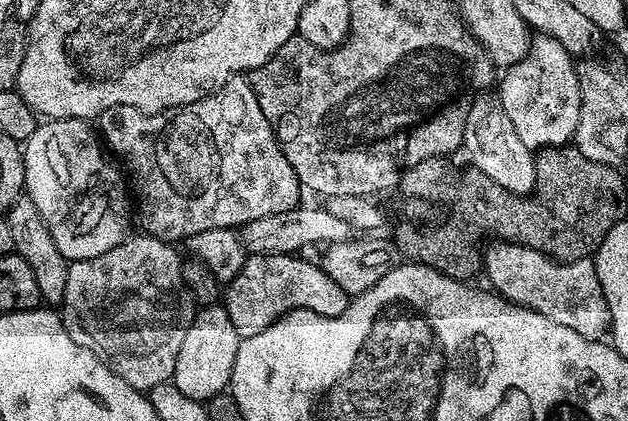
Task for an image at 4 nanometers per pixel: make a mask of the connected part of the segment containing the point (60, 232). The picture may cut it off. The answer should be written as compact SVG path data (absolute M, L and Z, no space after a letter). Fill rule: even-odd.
M84 119L41 121L38 122L35 133L31 133L31 137L23 143L25 193L39 209L55 245L70 262L97 257L108 249L113 249L115 245L122 243L130 230L131 199L127 194L126 180L118 164L107 154L98 132L89 127L92 126Z

